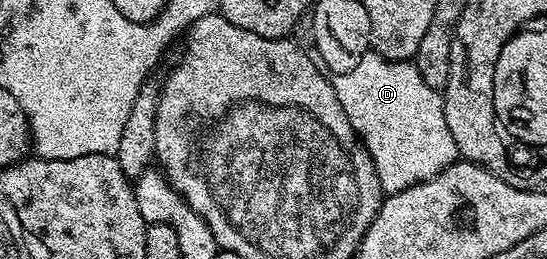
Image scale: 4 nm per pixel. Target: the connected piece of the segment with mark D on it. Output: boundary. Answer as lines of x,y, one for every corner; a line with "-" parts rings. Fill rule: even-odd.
368,52
353,71
334,74
331,81
339,96
339,104
343,104
343,112
347,112
351,128
373,158
377,183
386,195
403,192
415,184
431,180
440,170
453,165
458,152
451,128
447,128
445,99
439,91
425,83
412,61
388,62
380,54

